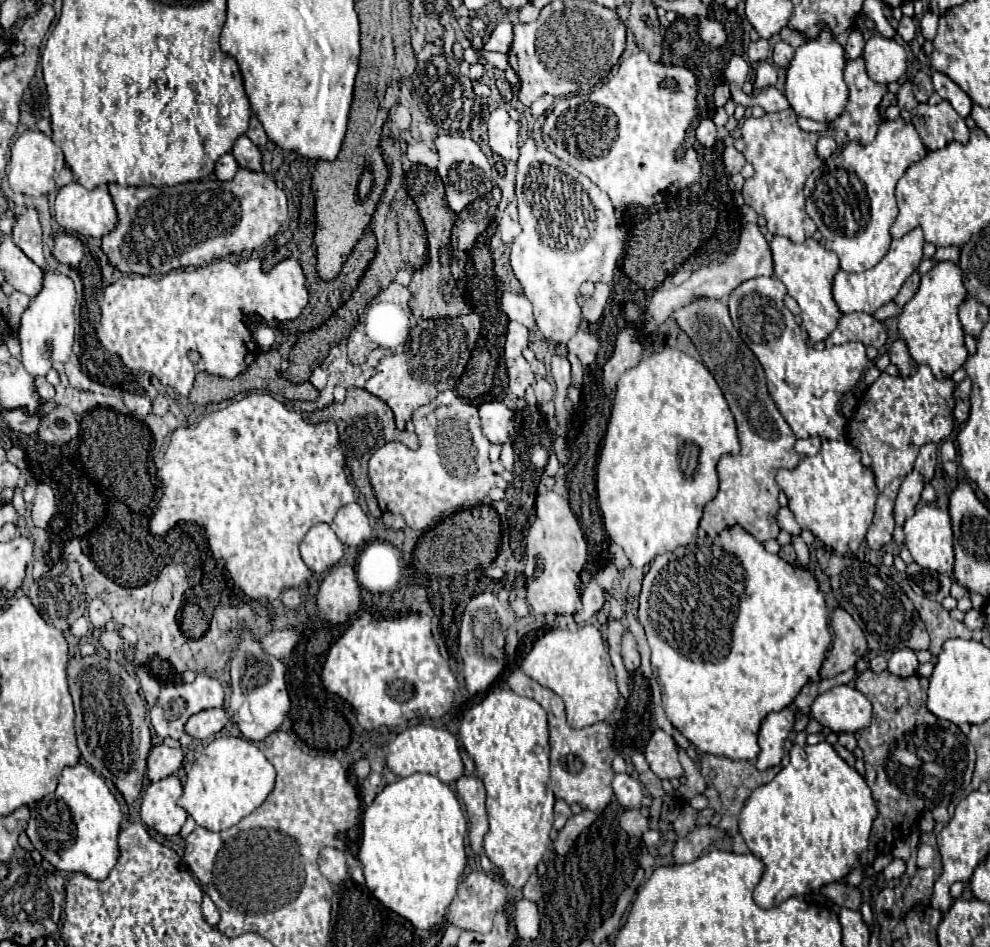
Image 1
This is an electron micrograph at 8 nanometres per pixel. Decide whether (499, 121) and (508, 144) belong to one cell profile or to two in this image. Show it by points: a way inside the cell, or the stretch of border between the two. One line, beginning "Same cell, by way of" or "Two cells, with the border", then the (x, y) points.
Same cell, by way of (504, 133)

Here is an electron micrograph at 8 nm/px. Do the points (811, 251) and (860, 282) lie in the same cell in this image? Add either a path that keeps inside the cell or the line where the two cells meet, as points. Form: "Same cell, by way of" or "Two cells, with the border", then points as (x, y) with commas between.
Two cells, with the border (841, 268), (834, 277), (833, 296), (834, 301), (836, 301), (836, 305), (838, 305), (840, 311), (842, 311), (843, 314)

